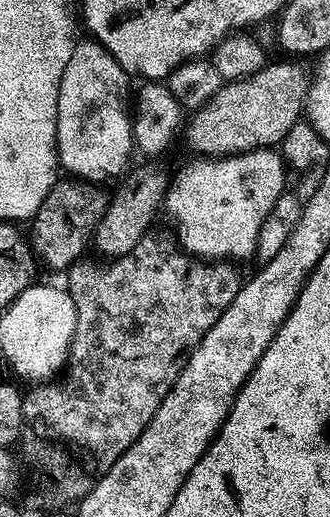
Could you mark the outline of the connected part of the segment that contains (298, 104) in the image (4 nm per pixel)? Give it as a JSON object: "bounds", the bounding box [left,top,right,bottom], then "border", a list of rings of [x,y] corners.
{"bounds":[195,60,310,154],"border":[[[273,60],[258,75],[244,81],[227,82],[213,101],[195,114],[196,137],[208,148],[205,150],[209,154],[245,153],[283,143],[286,131],[290,131],[305,112],[310,86],[310,73],[296,62],[299,60],[284,60],[288,61]]]}

